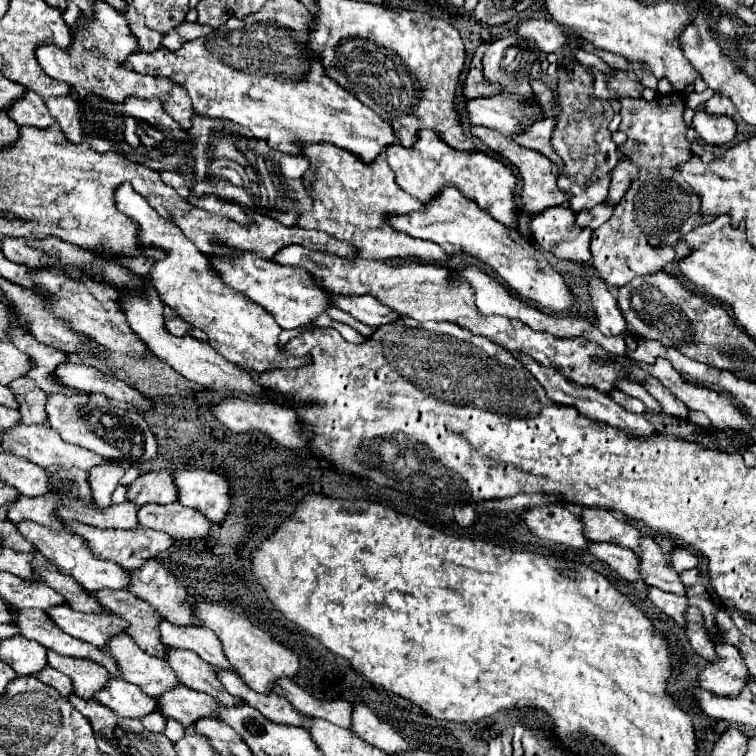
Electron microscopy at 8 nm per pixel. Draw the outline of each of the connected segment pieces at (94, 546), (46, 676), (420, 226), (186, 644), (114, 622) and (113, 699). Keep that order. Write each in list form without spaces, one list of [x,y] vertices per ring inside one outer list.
[[[68,521],[66,527],[70,527],[72,533],[82,535],[90,543],[90,549],[94,551],[94,555],[98,555],[102,559],[114,559],[116,563],[126,567],[126,571],[140,569],[148,559],[158,557],[162,551],[166,551],[170,545],[174,545],[174,539],[170,535],[152,531],[152,529],[142,529],[142,527],[138,527],[134,531],[110,531],[110,529],[102,531],[102,529],[96,529],[96,527],[84,525],[84,523],[74,523],[74,521]]]
[[[52,667],[42,669],[36,677],[38,677],[38,679],[42,679],[42,683],[46,683],[46,685],[54,687],[62,697],[70,697],[70,695],[74,693],[72,679],[70,679],[70,677],[66,677],[64,673],[60,673],[60,671],[56,671],[56,669],[52,669]]]
[[[446,187],[436,199],[426,203],[424,213],[394,215],[390,223],[398,231],[404,231],[412,237],[438,243],[450,255],[470,255],[490,265],[508,287],[512,287],[518,295],[534,301],[538,307],[560,313],[572,309],[574,305],[574,295],[564,283],[562,275],[532,243],[528,243],[518,231],[502,227],[502,223],[492,219],[486,211],[482,211],[474,201],[460,195],[460,191],[454,187]]]
[[[170,621],[160,623],[162,643],[166,643],[170,649],[188,649],[194,651],[198,657],[202,657],[206,663],[216,667],[218,671],[234,671],[234,667],[228,663],[222,643],[208,627],[174,627]]]
[[[52,607],[48,615],[62,627],[62,631],[84,639],[102,651],[108,649],[112,637],[124,635],[128,629],[128,623],[118,615],[88,615],[72,611],[70,607]]]
[[[110,679],[110,687],[98,695],[98,703],[112,709],[118,717],[142,719],[154,711],[156,699],[146,695],[138,685],[126,683],[124,679]]]

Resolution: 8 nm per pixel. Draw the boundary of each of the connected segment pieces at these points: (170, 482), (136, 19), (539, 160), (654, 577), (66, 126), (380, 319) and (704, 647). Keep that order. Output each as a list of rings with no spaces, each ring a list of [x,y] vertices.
[[[150,471],[146,475],[140,475],[130,487],[128,487],[128,501],[142,507],[146,503],[174,503],[178,501],[178,489],[174,483],[174,471]]]
[[[128,7],[128,11],[126,11],[124,17],[128,19],[130,29],[134,31],[134,35],[136,35],[136,39],[138,39],[138,45],[140,45],[142,51],[152,53],[152,51],[156,51],[156,49],[162,49],[162,35],[160,35],[158,31],[148,29],[146,23],[144,23],[144,19],[142,19],[142,15],[138,15],[138,13],[134,11],[134,7]]]
[[[470,127],[470,133],[474,137],[480,137],[482,143],[486,143],[490,149],[498,151],[502,157],[506,157],[520,173],[522,181],[524,181],[524,193],[522,193],[522,201],[524,201],[524,209],[528,215],[536,215],[544,209],[550,209],[550,207],[556,207],[556,205],[564,205],[570,201],[570,193],[568,191],[562,191],[558,185],[556,185],[556,175],[552,173],[552,163],[550,159],[546,159],[544,155],[540,155],[538,151],[530,151],[522,145],[518,145],[514,139],[506,139],[502,133],[498,131],[490,131],[486,127]]]
[[[642,537],[642,549],[644,555],[640,557],[640,571],[646,585],[676,595],[686,595],[686,587],[680,579],[680,573],[670,567],[670,555],[664,553],[652,537]]]
[[[58,97],[58,99],[48,99],[46,101],[50,115],[60,123],[62,131],[66,131],[66,139],[72,143],[82,143],[84,133],[82,133],[82,109],[80,103],[72,97]]]
[[[334,295],[334,305],[346,313],[350,313],[354,319],[358,319],[364,325],[370,327],[380,327],[386,323],[394,323],[400,319],[396,311],[390,307],[382,305],[378,299],[372,295],[362,295],[362,297],[344,297],[344,295]]]
[[[696,621],[696,623],[688,623],[686,633],[688,633],[688,639],[690,639],[694,651],[696,651],[700,657],[704,657],[706,661],[718,659],[718,655],[716,655],[716,651],[714,651],[714,641],[710,639],[708,631],[704,629],[704,623],[698,623],[698,621]]]

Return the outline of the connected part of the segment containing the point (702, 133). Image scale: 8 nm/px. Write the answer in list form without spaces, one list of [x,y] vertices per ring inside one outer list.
[[[702,109],[692,119],[692,129],[708,145],[726,145],[736,137],[736,123],[726,115],[706,115]]]

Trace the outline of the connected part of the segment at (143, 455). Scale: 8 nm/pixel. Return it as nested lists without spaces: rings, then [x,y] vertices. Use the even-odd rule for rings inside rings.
[[[78,393],[74,397],[66,395],[48,395],[46,403],[48,423],[56,429],[66,443],[74,443],[96,451],[104,459],[122,459],[126,463],[150,461],[158,453],[156,439],[148,423],[136,411],[122,411],[112,407],[104,395],[98,393]]]

